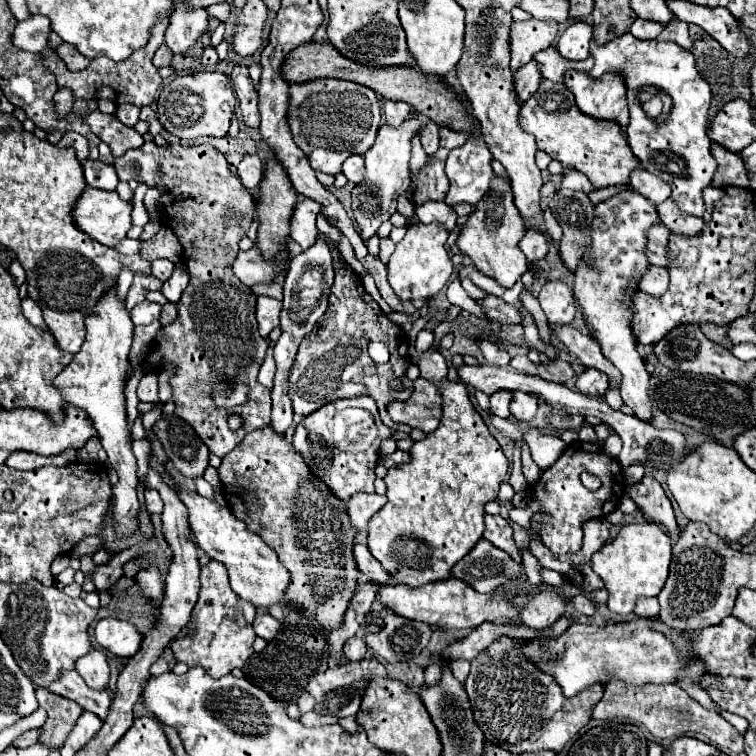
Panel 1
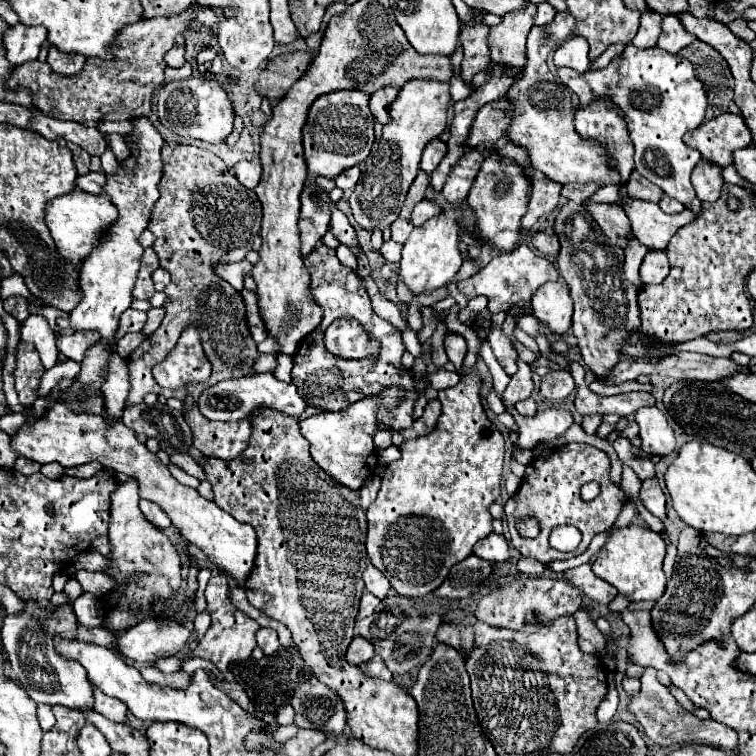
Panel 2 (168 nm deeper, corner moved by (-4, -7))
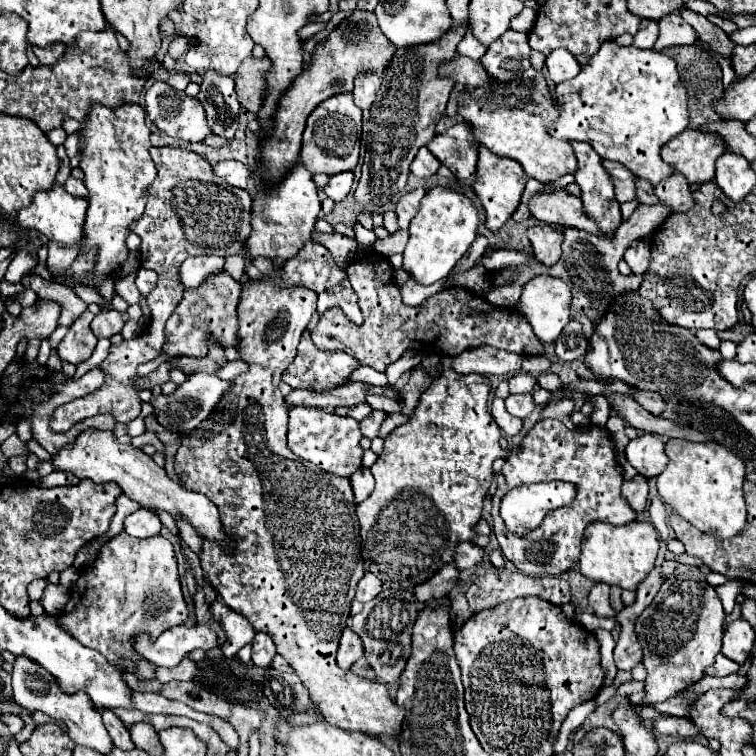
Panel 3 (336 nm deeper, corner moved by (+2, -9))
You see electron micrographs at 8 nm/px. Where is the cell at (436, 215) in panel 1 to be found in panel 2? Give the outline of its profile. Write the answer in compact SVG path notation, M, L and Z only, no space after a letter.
M423 199L421 203L415 205L415 209L413 209L413 213L411 213L411 221L413 221L413 225L423 225L427 219L435 217L439 211L441 211L439 205L435 205L435 203L429 201L429 199Z

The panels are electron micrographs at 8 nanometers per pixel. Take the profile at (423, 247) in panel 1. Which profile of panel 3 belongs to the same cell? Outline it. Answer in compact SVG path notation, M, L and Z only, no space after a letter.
M433 187L425 193L417 215L409 225L409 243L403 253L403 269L423 285L445 279L477 237L479 211L467 195L449 187Z

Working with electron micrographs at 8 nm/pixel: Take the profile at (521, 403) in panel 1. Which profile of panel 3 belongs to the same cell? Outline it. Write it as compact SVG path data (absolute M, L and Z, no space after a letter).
M525 393L525 395L509 395L505 399L505 407L507 407L507 411L511 415L525 419L533 411L535 401L533 401L533 395L531 393Z

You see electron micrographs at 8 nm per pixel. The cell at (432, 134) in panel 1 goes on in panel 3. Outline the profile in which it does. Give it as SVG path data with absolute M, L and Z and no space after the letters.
M421 147L419 153L417 153L417 157L411 163L411 173L423 179L423 177L435 175L439 167L441 167L441 163L429 153L429 149L427 147Z

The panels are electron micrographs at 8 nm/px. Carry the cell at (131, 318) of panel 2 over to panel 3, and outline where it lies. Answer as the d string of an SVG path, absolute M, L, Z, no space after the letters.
M101 311L95 315L95 319L91 321L91 329L93 333L103 339L103 337L111 337L115 333L121 331L121 327L127 321L127 313L119 313L119 311Z

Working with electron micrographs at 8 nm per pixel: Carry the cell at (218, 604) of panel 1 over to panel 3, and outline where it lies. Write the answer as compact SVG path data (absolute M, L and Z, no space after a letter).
M215 601L211 605L211 613L213 617L225 627L225 633L227 633L227 647L221 647L223 655L225 657L233 657L243 645L251 643L253 641L253 635L255 635L255 629L253 625L247 621L245 615L241 613L235 613L233 609L229 609L225 603L221 601Z

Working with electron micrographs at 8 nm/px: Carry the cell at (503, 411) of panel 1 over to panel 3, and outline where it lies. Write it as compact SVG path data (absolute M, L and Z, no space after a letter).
M517 373L509 377L509 391L511 393L531 393L537 387L537 377L529 373Z

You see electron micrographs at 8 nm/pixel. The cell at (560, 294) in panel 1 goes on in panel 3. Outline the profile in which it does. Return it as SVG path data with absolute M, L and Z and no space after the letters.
M549 275L531 279L521 293L517 311L531 323L543 343L553 343L569 323L571 289L565 281Z

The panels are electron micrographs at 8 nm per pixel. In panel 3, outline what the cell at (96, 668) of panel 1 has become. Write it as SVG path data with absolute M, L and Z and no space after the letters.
M105 709L105 711L101 713L101 717L103 717L103 725L105 725L107 733L111 735L113 743L115 743L119 749L129 751L129 749L133 749L133 747L135 747L135 745L133 745L133 741L131 741L131 737L129 737L129 731L125 729L123 721L121 721L117 715L113 715L111 711L107 711L107 709Z

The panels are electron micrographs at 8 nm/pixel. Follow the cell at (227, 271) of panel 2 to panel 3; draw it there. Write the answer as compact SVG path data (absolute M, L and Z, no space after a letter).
M205 255L205 257L187 257L181 263L179 279L187 289L195 289L201 285L201 281L209 275L215 275L223 269L223 257L217 255Z

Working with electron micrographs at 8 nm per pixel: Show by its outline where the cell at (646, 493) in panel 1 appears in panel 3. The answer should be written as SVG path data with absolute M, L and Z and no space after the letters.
M635 475L631 481L623 481L621 493L623 493L623 497L625 497L627 503L629 503L629 507L631 507L635 513L641 513L641 511L647 507L649 487L647 487L647 479L645 479L643 475Z

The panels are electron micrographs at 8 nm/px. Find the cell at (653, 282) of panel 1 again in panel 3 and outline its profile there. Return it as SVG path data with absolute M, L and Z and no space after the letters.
M633 241L633 245L629 245L629 249L625 251L623 259L635 275L643 275L649 267L649 245L645 241Z

